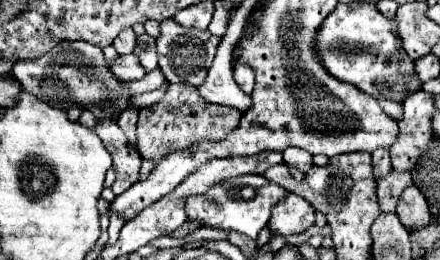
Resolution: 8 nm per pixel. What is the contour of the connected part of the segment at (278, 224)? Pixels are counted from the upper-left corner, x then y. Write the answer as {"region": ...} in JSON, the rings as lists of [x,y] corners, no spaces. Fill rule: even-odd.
{"region":[[[287,192],[287,198],[273,208],[269,220],[271,232],[283,238],[303,234],[313,224],[315,224],[315,208],[307,200],[291,192]]]}

